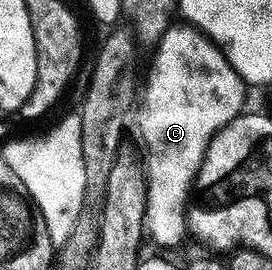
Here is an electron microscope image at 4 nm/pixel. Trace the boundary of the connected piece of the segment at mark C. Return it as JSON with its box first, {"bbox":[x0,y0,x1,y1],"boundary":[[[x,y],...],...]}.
{"bbox":[133,23,249,249],"boundary":[[[180,23],[179,26],[176,24],[174,28],[168,27],[163,36],[159,38],[157,44],[154,46],[155,58],[151,61],[151,74],[146,74],[145,84],[141,89],[141,96],[137,101],[137,108],[133,113],[133,129],[139,132],[139,141],[143,144],[143,159],[141,158],[142,168],[145,170],[145,178],[147,185],[147,209],[146,209],[146,222],[145,222],[145,233],[148,238],[151,237],[159,245],[164,245],[165,248],[171,249],[174,245],[179,245],[183,241],[183,236],[188,236],[189,226],[187,223],[187,210],[189,208],[189,202],[193,197],[193,186],[196,177],[199,175],[199,168],[203,166],[203,160],[207,154],[207,148],[209,143],[217,135],[217,131],[221,131],[227,126],[227,124],[235,117],[240,116],[244,112],[245,106],[243,106],[243,100],[247,97],[249,92],[248,86],[243,80],[237,75],[234,64],[225,59],[223,52],[213,44],[211,40],[200,33],[194,26]]]}

